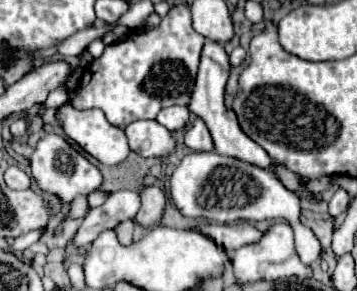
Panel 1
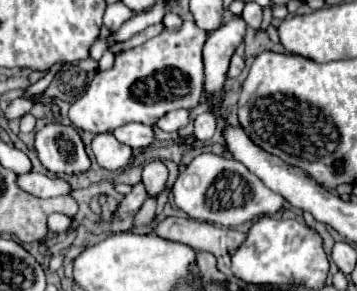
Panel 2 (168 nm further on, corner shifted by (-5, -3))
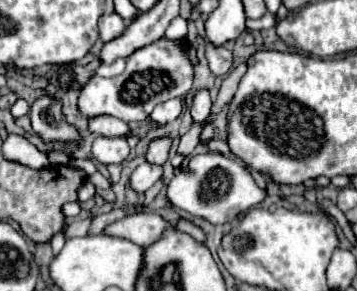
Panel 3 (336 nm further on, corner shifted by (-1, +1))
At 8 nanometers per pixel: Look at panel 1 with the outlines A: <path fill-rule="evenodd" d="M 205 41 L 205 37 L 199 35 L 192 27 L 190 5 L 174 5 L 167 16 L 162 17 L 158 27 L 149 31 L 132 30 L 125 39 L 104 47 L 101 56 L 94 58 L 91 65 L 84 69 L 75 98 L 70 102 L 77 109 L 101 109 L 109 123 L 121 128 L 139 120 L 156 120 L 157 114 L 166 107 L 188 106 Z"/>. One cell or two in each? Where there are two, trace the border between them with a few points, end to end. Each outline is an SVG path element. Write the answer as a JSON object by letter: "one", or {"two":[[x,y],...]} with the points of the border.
{"A":"one"}

